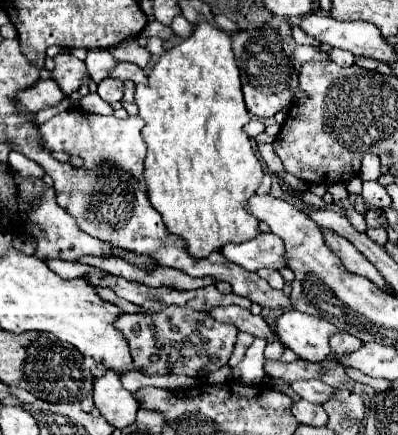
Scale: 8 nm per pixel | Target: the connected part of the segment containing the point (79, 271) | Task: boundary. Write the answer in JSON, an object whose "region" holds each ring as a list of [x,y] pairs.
{"region":[[[59,259],[46,261],[48,267],[57,273],[63,279],[74,279],[83,277],[86,273],[92,271],[99,271],[101,276],[105,276],[108,273],[90,265],[84,265],[80,263],[73,263],[69,261],[62,261]]]}

